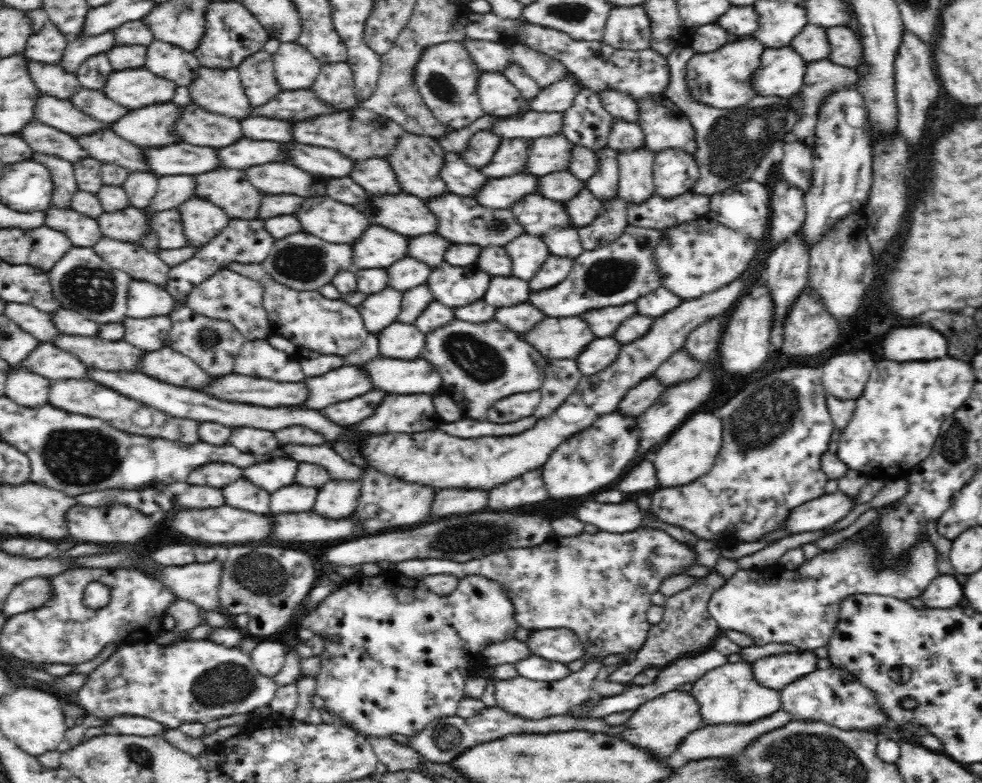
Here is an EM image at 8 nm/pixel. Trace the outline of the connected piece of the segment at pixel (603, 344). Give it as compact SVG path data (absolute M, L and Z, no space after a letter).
M596 338L575 361L583 375L596 374L616 360L622 345L615 338Z

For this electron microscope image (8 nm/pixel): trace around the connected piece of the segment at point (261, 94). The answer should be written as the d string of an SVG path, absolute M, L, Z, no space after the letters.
M265 50L245 58L235 69L252 106L262 106L280 92L274 72L273 54Z

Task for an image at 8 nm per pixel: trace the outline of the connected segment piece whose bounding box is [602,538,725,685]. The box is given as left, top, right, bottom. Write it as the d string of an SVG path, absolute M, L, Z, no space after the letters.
M699 538L694 549L698 551L696 564L706 566L708 570L712 568L712 570L705 577L698 578L699 583L666 597L665 603L663 604L663 619L658 624L651 624L644 646L640 648L635 657L630 658L625 663L621 663L612 674L605 675L603 673L602 677L604 680L629 685L644 670L654 667L663 668L680 658L709 650L712 648L718 636L722 635L723 631L707 610L712 593L725 583L724 578L718 575L715 570L716 564L718 564L718 558L721 556L720 551L722 547L714 541Z

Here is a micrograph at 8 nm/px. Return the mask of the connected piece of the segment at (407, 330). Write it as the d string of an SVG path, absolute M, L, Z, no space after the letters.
M393 322L379 332L379 354L386 358L416 359L424 350L425 334L414 323Z

